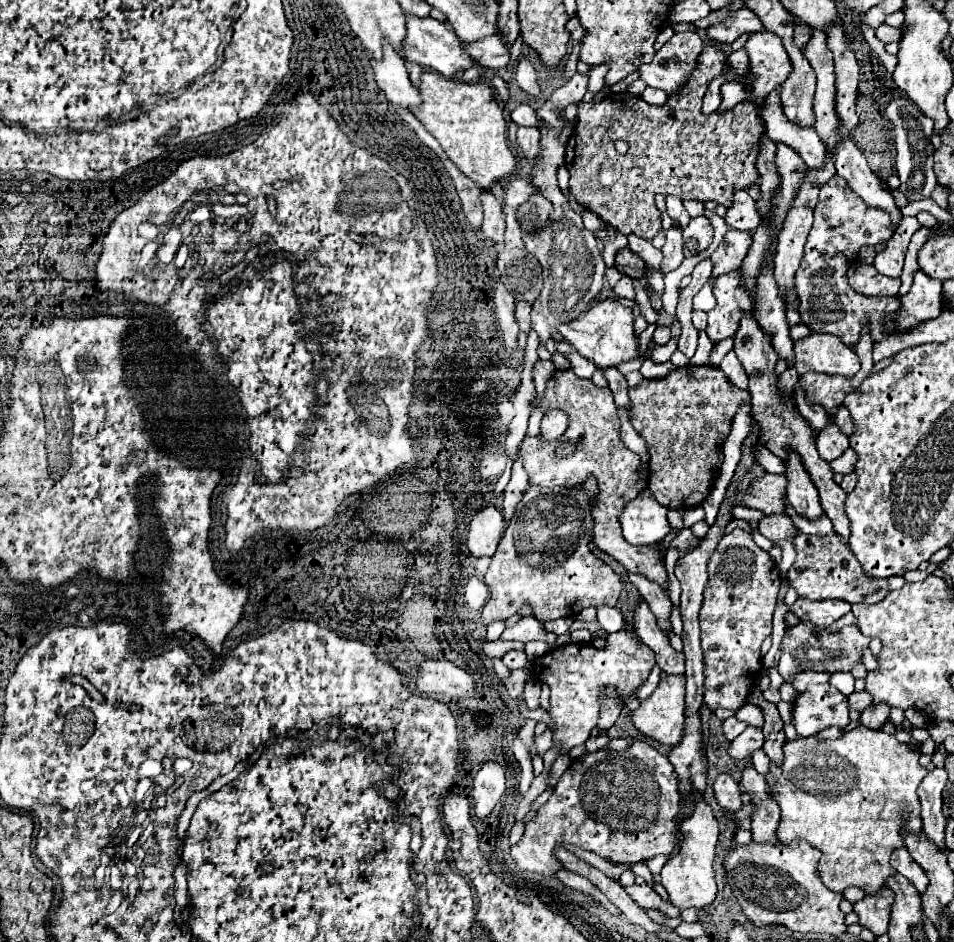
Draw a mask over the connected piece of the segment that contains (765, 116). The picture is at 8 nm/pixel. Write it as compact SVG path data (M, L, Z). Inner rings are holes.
M776 91L764 97L760 107L760 117L766 123L766 135L772 141L784 143L790 149L794 149L808 167L822 165L824 143L818 139L818 133L814 131L814 127L800 127L786 119Z

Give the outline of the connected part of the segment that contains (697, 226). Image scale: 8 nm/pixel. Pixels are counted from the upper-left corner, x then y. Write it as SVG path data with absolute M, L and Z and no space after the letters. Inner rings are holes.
M694 217L690 223L682 229L682 241L684 241L684 257L694 257L708 249L712 243L712 225L706 217Z

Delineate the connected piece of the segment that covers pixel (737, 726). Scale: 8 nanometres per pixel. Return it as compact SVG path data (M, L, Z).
M728 717L726 721L722 721L722 731L724 731L724 737L726 737L728 741L736 739L736 737L744 731L744 727L746 727L746 723L740 723L740 721L734 719L734 717Z

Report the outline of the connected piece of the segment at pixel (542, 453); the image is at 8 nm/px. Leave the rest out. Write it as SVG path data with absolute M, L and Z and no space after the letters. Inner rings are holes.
M572 369L556 371L546 381L546 391L542 397L534 397L530 405L542 405L544 411L548 409L562 409L568 413L568 429L558 441L542 441L540 437L526 437L520 447L520 455L524 461L524 469L528 473L528 481L532 485L548 485L548 487L578 487L588 477L594 477L598 481L598 495L590 503L590 513L594 519L594 533L592 541L594 545L610 555L614 561L622 563L628 571L638 571L640 575L646 575L650 581L658 583L664 591L668 589L668 577L664 561L660 559L658 549L652 549L648 545L636 547L626 543L622 537L622 527L618 523L618 515L622 513L622 507L626 501L636 498L636 495L644 489L646 481L638 475L640 457L626 449L626 445L620 439L620 419L618 409L614 405L612 391L598 389L590 379L578 377ZM562 443L576 443L576 451L570 457L556 457L556 449Z

